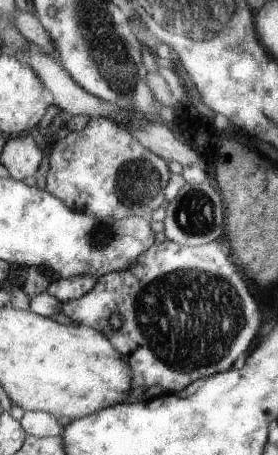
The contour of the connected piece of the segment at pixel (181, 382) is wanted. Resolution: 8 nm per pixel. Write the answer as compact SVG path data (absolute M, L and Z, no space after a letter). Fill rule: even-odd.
M222 236L212 242L195 247L182 246L168 239L162 242L162 244L154 243L152 248L145 254L142 254L141 258L138 258L138 262L136 262L130 270L120 270L120 272L104 274L104 276L97 279L97 284L94 285L94 288L90 290L89 293L86 293L84 297L62 303L62 312L73 321L73 324L92 326L94 330L102 332L102 334L113 343L114 350L118 350L118 352L122 354L122 360L124 360L126 364L131 364L130 372L132 372L134 378L134 387L162 386L162 388L166 388L167 392L180 392L191 382L230 370L230 368L232 368L232 362L234 362L242 352L246 352L246 350L250 348L250 342L254 340L254 336L256 336L256 332L258 332L258 326L260 326L260 310L258 310L254 298L250 296L244 278L238 274L238 268L228 260L230 250L232 250L232 248L228 248L228 244L222 240ZM112 314L122 316L122 326L116 328L116 330L112 330L112 324L110 324Z

